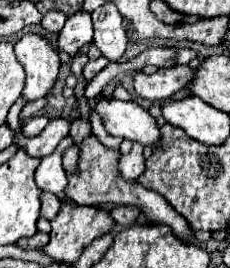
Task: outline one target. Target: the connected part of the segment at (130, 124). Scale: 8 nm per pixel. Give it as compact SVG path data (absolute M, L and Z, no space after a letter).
M104 97L96 101L96 113L102 117L104 127L110 135L118 135L142 145L158 143L158 125L156 119L134 101L120 101L114 97Z

